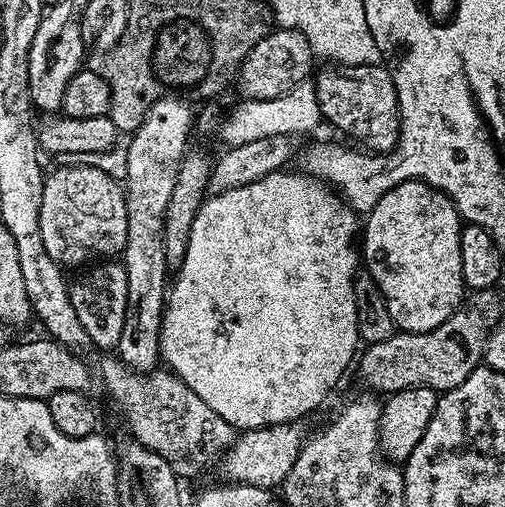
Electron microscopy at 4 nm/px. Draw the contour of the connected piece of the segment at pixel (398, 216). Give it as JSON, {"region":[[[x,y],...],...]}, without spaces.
{"region":[[[421,180],[393,187],[366,214],[361,261],[385,295],[389,315],[404,333],[441,327],[465,301],[461,275],[461,231],[457,207],[441,190]]]}

